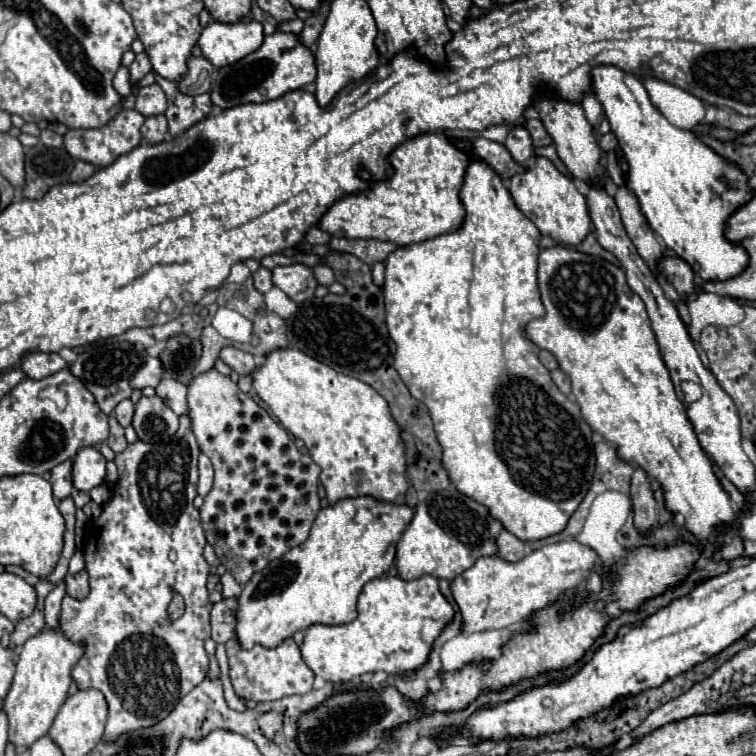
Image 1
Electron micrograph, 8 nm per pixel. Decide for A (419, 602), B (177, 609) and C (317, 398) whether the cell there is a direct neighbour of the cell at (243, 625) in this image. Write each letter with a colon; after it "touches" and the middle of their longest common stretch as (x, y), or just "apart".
A: touches (356, 607)
B: apart
C: touches (368, 495)

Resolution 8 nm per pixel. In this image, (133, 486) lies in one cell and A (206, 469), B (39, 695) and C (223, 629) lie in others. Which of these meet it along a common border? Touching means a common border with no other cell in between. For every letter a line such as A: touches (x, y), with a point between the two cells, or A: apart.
A: touches (198, 474)
B: touches (76, 643)
C: touches (210, 620)

